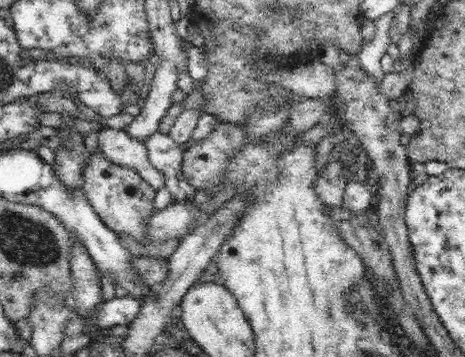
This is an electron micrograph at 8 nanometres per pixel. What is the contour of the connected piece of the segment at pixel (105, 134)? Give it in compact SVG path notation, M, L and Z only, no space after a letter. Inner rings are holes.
M104 127L98 131L98 151L104 153L116 165L126 165L136 169L152 189L160 189L166 185L164 173L160 173L148 159L148 147L140 141L134 141L124 129Z

